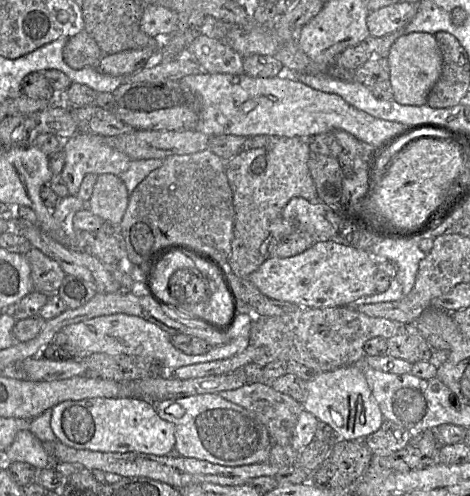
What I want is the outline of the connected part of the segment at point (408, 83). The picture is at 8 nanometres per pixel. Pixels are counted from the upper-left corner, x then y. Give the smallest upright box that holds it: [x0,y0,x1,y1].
[387,32,443,105]

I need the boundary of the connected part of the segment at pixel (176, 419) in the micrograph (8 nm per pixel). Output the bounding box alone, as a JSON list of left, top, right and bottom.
[155,393,270,467]

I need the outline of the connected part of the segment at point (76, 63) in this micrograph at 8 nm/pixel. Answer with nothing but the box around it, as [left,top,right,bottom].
[63,29,103,69]

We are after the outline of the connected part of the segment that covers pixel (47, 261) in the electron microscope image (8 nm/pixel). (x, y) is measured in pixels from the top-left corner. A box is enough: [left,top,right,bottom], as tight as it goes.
[26,247,66,295]

